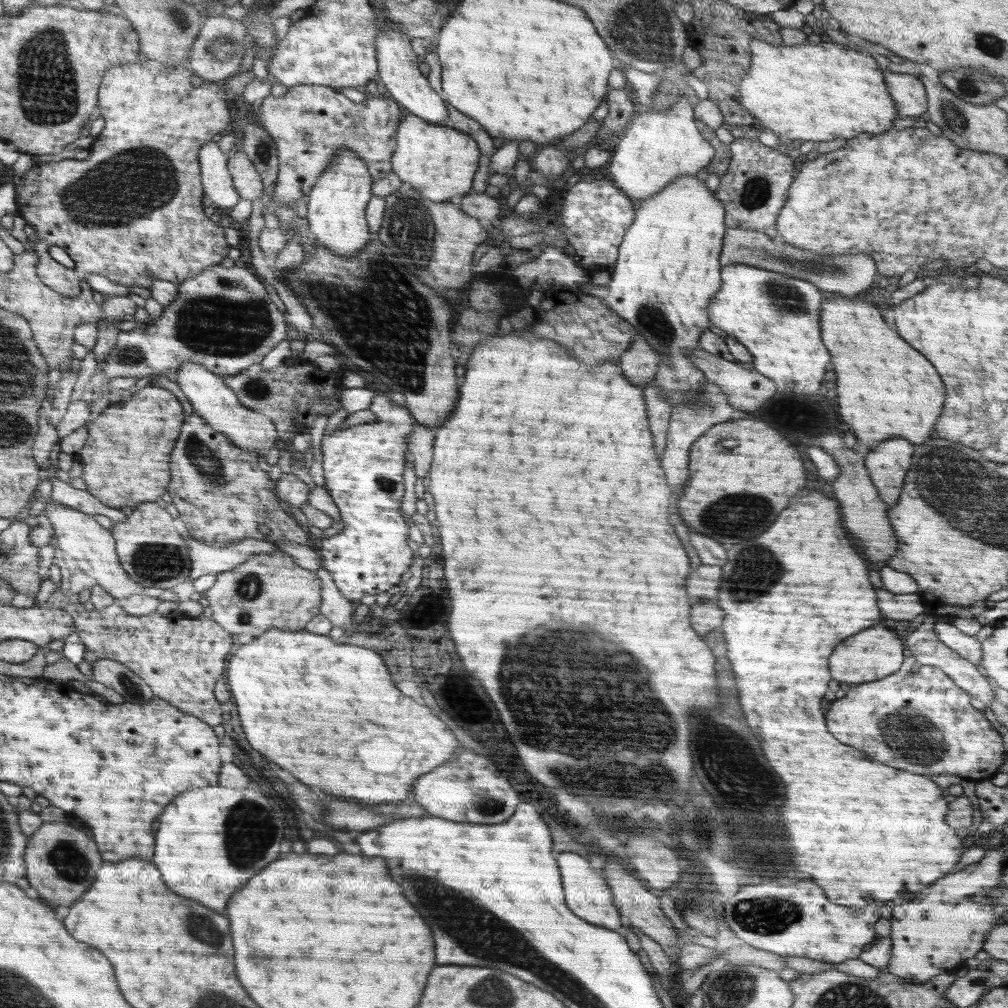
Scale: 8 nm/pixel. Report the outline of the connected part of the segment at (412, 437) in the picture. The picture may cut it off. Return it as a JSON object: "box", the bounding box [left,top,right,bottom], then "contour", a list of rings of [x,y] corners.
{"box":[408,423,436,478],"contour":[[[413,423],[413,432],[409,434],[408,453],[417,478],[429,473],[432,462],[432,448],[436,432],[432,428]]]}

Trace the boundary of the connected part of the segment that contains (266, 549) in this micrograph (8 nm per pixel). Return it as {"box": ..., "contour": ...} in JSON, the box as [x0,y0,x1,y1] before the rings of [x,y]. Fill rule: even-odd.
{"box":[183,534,280,580],"contour":[[[190,534],[183,539],[188,546],[191,559],[189,577],[193,580],[205,575],[216,576],[219,573],[236,569],[238,565],[246,563],[246,560],[254,555],[280,551],[274,543],[254,538],[241,539],[226,546],[204,544]]]}

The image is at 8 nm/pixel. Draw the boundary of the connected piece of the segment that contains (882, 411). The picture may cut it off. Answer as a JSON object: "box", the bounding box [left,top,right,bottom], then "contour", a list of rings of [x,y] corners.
{"box":[820,300,946,448],"contour":[[[824,300],[820,326],[822,342],[830,350],[836,368],[840,416],[850,426],[852,434],[868,448],[876,448],[876,444],[894,436],[906,438],[912,444],[928,440],[946,398],[936,368],[892,332],[878,308],[864,300]]]}

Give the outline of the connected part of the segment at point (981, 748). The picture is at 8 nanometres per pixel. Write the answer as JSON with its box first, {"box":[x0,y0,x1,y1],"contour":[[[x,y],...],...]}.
{"box":[826,656,1006,782],"contour":[[[910,656],[903,660],[902,668],[892,676],[852,686],[844,698],[832,702],[826,714],[826,724],[836,740],[866,752],[871,760],[878,760],[889,767],[927,777],[954,774],[976,782],[984,781],[991,779],[1005,762],[1006,749],[1000,733],[993,728],[984,713],[970,705],[971,697],[940,668],[918,665],[916,659]]]}

